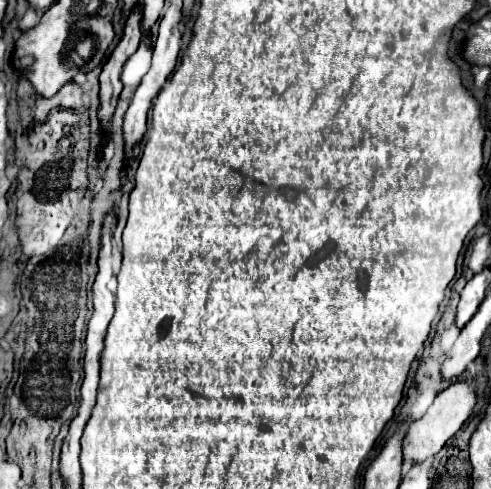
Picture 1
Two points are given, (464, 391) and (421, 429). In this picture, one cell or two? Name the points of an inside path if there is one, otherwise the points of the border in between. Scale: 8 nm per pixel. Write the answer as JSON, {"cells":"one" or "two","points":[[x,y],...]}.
{"cells":"one","points":[[446,416]]}

